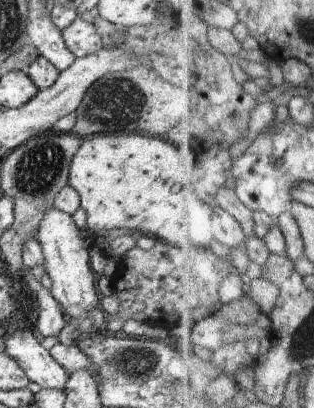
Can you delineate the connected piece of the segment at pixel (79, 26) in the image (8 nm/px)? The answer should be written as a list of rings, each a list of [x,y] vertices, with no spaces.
[[[80,16],[62,31],[62,38],[66,48],[76,58],[88,56],[104,48],[94,24],[89,24]]]

